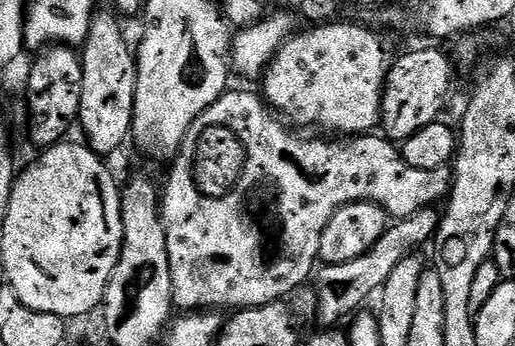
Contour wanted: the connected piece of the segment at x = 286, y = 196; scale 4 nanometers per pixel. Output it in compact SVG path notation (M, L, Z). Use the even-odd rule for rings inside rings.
M226 90L215 105L207 108L195 122L191 129L183 137L183 145L177 152L177 158L172 160L173 172L169 175L166 187L161 193L161 216L164 221L165 236L167 237L167 257L171 261L171 285L173 286L174 304L182 312L196 313L206 309L222 309L221 307L233 307L229 309L248 309L251 307L262 307L268 303L284 300L309 274L313 266L319 263L319 241L323 237L323 229L327 229L327 221L331 221L333 213L340 209L345 203L377 203L394 220L410 219L415 213L419 213L424 207L432 207L440 204L448 196L451 190L451 171L449 167L440 167L434 171L427 169L415 169L407 165L407 161L401 158L401 152L396 142L390 141L380 134L370 133L367 135L354 135L342 138L337 143L328 143L325 139L308 139L308 134L298 133L289 128L270 108L260 94L252 95L249 91ZM227 123L236 128L239 137L243 137L248 143L248 171L245 171L245 180L239 181L235 189L229 191L223 199L213 200L193 191L193 183L189 183L189 155L193 155L193 139L197 139L197 131L201 131L204 124Z

